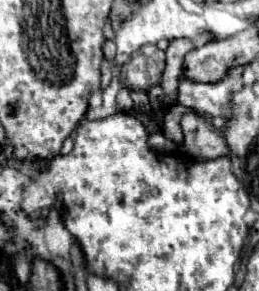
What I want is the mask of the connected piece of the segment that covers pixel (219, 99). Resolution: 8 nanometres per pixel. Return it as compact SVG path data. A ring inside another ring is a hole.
M243 66L233 68L227 72L227 76L219 82L199 84L191 80L183 80L179 84L179 102L183 106L189 106L197 114L205 116L229 116L229 96L243 88L241 74Z

